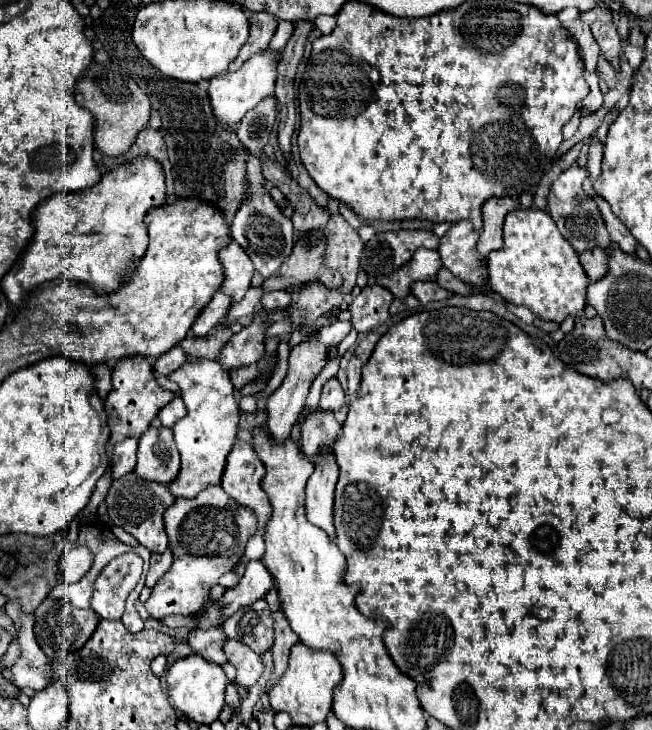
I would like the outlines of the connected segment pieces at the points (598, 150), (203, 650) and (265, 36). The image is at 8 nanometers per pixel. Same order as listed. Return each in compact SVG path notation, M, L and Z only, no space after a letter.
M594 140L590 146L590 160L588 160L588 172L598 172L600 174L600 164L602 164L602 146Z
M208 628L208 630L192 630L188 642L190 648L198 654L202 654L206 660L212 660L216 664L226 664L226 654L222 652L222 644L228 640L226 632L222 628Z
M246 12L246 18L250 20L250 38L240 48L240 54L234 60L234 64L230 64L228 72L238 70L250 56L254 56L254 54L262 52L264 48L268 48L272 36L276 32L278 18L270 16L270 12Z

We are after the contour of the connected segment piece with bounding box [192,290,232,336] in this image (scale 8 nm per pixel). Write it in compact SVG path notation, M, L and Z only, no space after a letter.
M216 292L212 302L202 310L202 314L198 314L194 326L192 326L192 332L196 336L206 336L212 328L216 328L226 316L228 316L228 310L230 310L230 296L226 296L224 292Z

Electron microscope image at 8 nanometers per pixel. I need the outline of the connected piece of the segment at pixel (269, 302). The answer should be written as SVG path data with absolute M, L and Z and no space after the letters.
M286 290L268 292L268 294L264 294L264 296L262 296L262 300L260 300L262 310L266 310L266 312L282 310L282 308L286 308L290 302L292 302L292 298L290 298L290 292L286 292Z

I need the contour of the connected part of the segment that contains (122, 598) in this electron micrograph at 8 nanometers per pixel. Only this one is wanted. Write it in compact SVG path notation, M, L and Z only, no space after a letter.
M134 552L114 558L94 582L92 610L104 620L120 620L130 590L142 576L142 558Z

